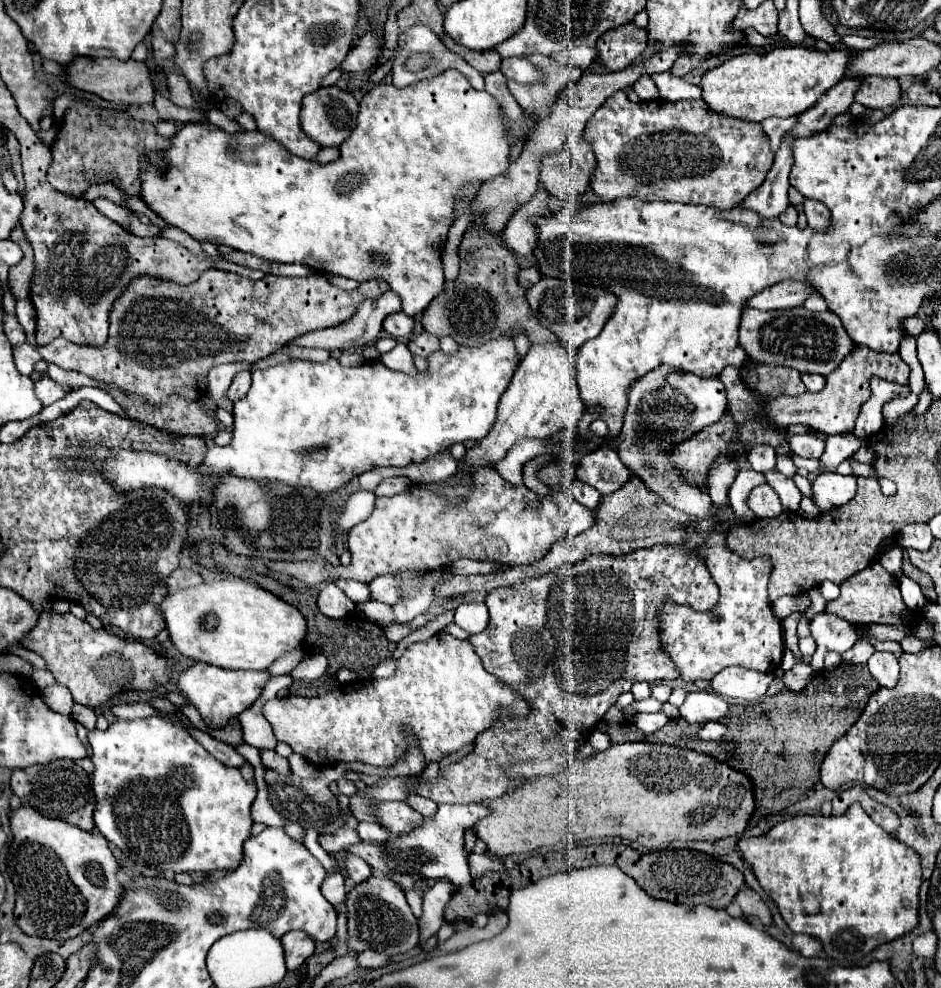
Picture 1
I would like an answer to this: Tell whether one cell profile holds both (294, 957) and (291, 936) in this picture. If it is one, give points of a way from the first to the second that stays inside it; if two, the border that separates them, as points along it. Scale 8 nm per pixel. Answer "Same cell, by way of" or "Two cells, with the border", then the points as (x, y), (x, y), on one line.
Same cell, by way of (297, 947)

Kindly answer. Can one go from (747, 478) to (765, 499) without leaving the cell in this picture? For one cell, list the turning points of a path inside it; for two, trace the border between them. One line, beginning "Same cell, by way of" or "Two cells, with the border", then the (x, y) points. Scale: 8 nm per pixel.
Two cells, with the border (755, 518), (755, 513), (750, 509), (747, 500), (756, 485), (766, 482)

